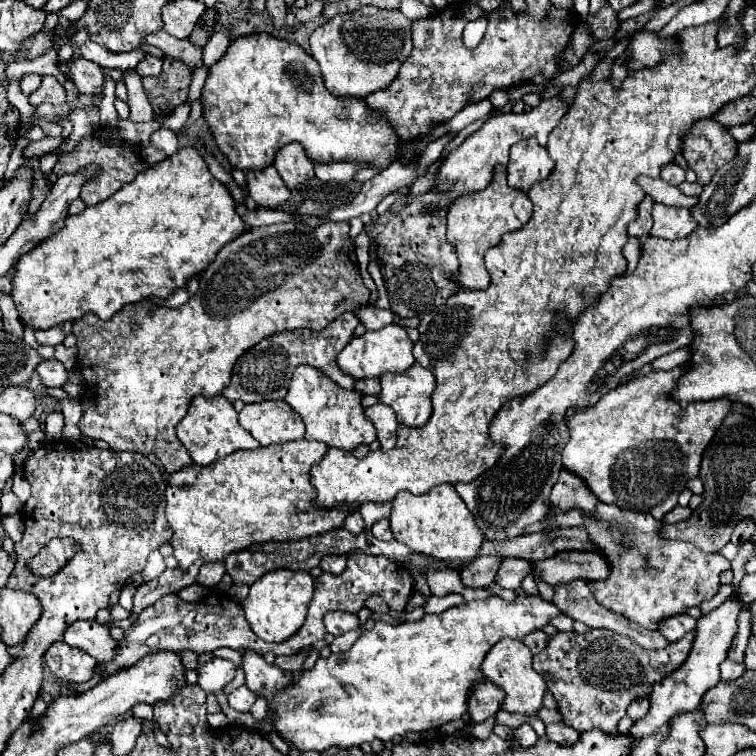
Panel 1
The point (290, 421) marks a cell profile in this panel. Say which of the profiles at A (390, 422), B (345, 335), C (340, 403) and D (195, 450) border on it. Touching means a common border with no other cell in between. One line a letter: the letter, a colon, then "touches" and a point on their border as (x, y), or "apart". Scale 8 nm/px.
A: apart
B: touches (264, 400)
C: touches (298, 415)
D: touches (247, 431)

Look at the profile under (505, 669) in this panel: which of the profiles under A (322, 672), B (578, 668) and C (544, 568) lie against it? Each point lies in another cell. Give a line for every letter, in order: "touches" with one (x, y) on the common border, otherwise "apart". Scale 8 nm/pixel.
A: touches (490, 650)
B: touches (539, 673)
C: apart

